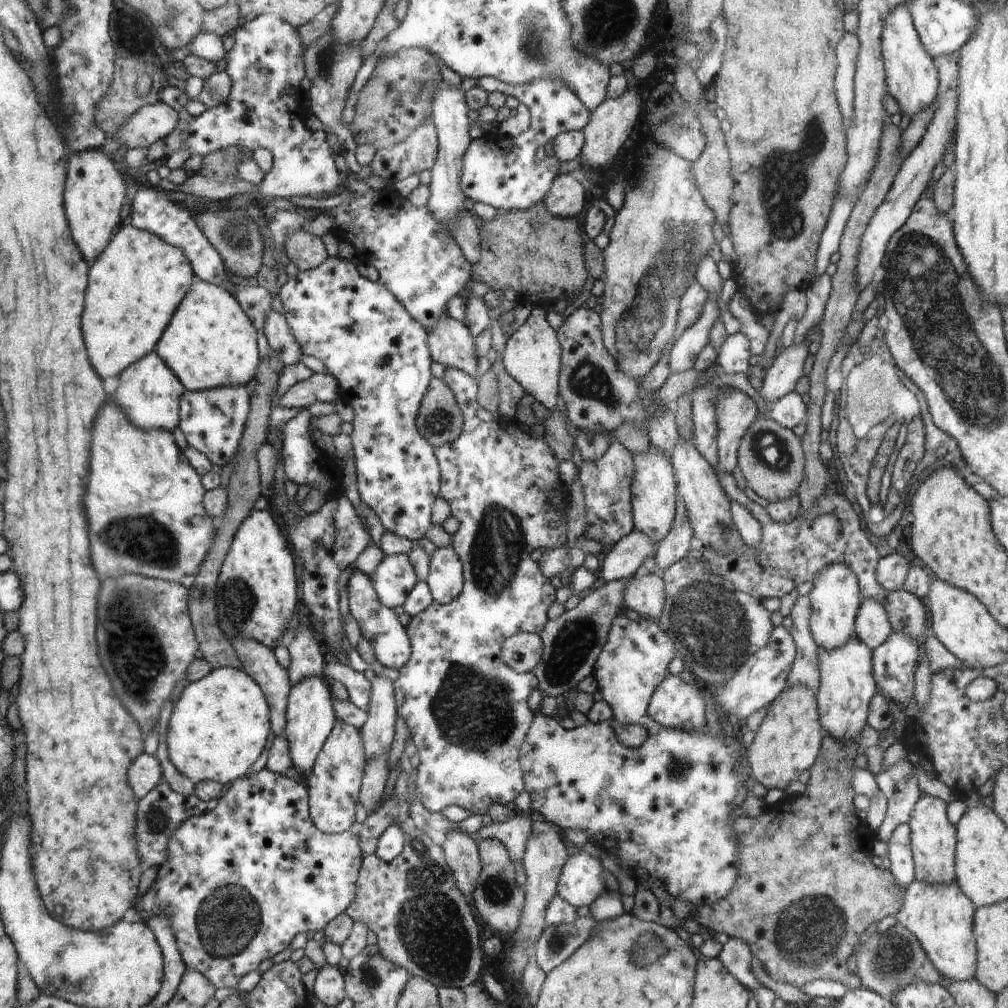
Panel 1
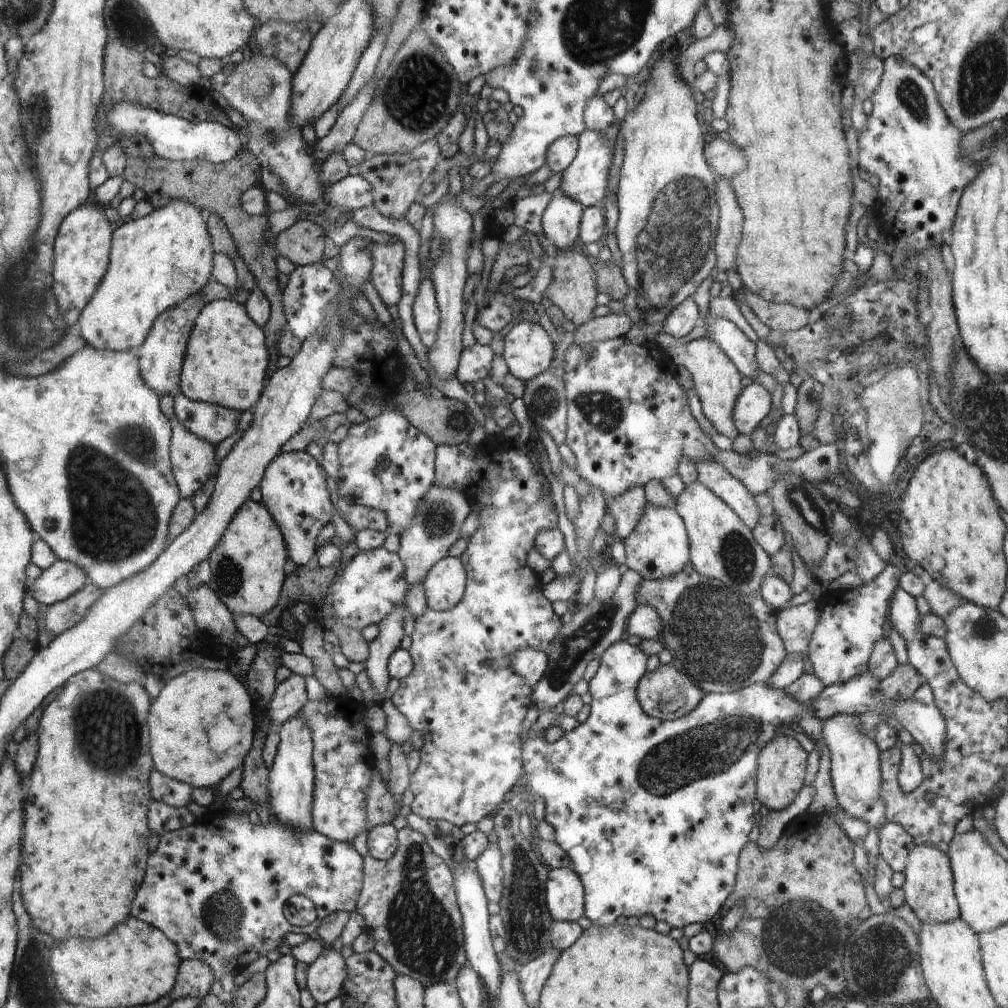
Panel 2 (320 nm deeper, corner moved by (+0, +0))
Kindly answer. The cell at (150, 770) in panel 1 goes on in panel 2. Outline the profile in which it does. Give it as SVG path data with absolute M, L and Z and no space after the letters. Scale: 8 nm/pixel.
M160 771L151 776L152 798L171 807L186 807L192 800L192 786L182 781L167 777Z

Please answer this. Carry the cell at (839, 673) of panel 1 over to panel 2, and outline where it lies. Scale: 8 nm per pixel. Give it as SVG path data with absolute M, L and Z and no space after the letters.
M836 715L823 724L822 736L831 752L831 781L837 803L852 818L864 820L869 831L887 822L885 802L881 795L881 752L868 735L857 729L856 715Z

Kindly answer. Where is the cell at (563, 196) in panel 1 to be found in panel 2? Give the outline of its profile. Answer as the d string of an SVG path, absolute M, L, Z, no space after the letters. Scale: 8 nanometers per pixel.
M560 189L545 208L541 225L543 233L552 240L558 251L569 251L578 242L578 224L582 214L582 205L565 195Z

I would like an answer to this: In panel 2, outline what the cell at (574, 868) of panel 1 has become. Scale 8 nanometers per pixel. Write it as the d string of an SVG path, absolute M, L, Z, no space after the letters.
M570 867L550 869L545 899L554 921L577 921L586 913L583 883Z

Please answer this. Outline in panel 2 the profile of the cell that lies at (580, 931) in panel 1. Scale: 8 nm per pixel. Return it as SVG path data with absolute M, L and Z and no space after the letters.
M552 946L550 950L541 954L538 958L518 967L520 986L528 1007L538 1007L541 990L546 979L550 976L551 968L558 958L560 951Z

